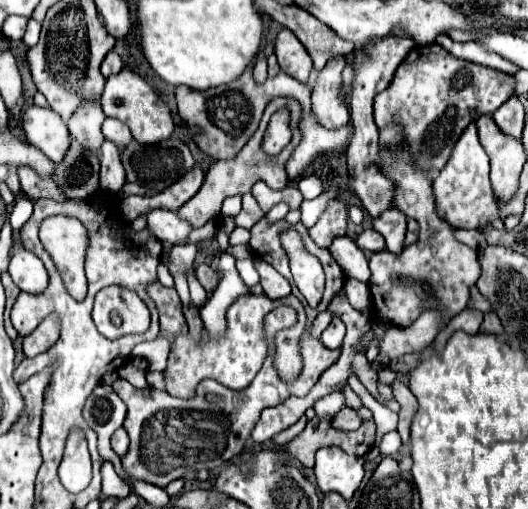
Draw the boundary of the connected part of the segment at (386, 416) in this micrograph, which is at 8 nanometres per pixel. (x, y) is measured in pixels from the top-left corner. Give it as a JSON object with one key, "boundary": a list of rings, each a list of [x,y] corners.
{"boundary":[[[349,374],[349,382],[347,382],[347,384],[361,396],[363,406],[373,412],[373,418],[375,418],[375,424],[377,424],[377,436],[379,436],[379,432],[381,432],[381,436],[383,436],[383,434],[387,434],[387,432],[391,432],[391,430],[397,428],[397,412],[393,412],[393,410],[389,410],[387,406],[379,404],[379,402],[365,390],[365,386],[357,380],[357,376]]]}

